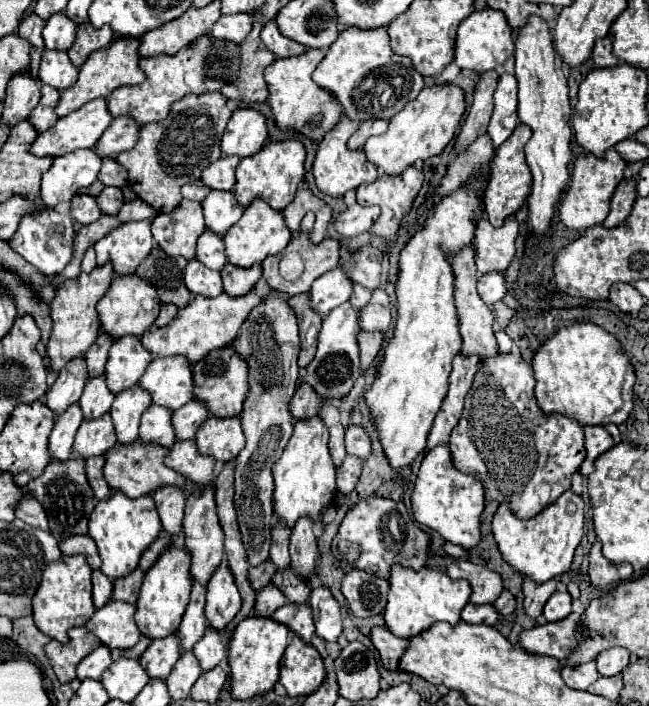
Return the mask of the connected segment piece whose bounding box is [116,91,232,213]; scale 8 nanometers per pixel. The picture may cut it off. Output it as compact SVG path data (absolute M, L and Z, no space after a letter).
M218 91L212 93L200 93L200 95L186 95L182 97L178 103L172 105L172 113L164 123L148 123L140 127L140 137L138 143L130 149L124 151L116 157L116 161L128 171L128 183L134 189L134 193L146 201L150 207L156 209L156 213L172 213L180 201L180 187L186 183L194 183L200 179L202 169L206 169L206 165L210 165L212 161L216 161L220 157L220 137L226 129L226 123L230 119L232 111L226 105L226 97Z

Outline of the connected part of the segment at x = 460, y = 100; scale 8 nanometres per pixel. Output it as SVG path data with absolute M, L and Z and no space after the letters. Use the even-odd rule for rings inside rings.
M454 85L424 87L420 95L414 101L410 101L410 105L406 105L406 109L402 109L390 119L386 133L366 139L362 147L366 159L374 163L378 169L382 169L386 175L400 175L416 161L440 155L442 149L448 145L448 141L454 137L454 129L460 123L464 109L466 103L460 87Z

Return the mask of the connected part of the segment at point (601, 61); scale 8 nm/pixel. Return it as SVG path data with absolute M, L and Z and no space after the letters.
M608 37L604 39L598 39L594 43L594 49L592 49L592 61L596 67L612 67L618 63L618 59L612 55L612 41Z

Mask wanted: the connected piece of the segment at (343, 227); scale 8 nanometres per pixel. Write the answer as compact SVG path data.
M354 203L352 207L348 207L344 213L336 217L334 227L342 237L354 237L354 235L370 231L378 215L380 215L378 207L362 207Z

